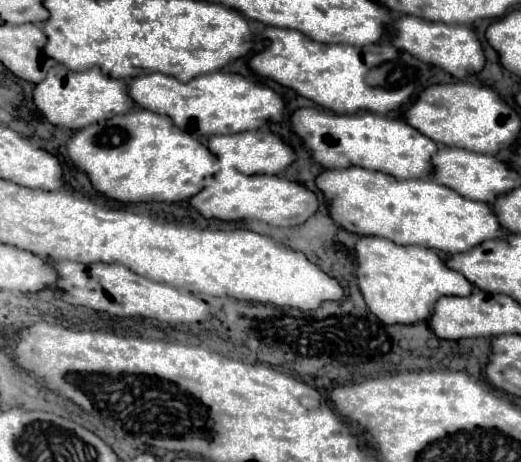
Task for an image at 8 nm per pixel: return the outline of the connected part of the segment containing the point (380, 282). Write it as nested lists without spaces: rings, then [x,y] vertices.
[[[367,236],[355,246],[359,288],[367,308],[383,324],[417,324],[429,320],[433,306],[443,296],[469,296],[473,284],[459,272],[447,268],[445,258],[431,248],[399,246],[387,238]]]

